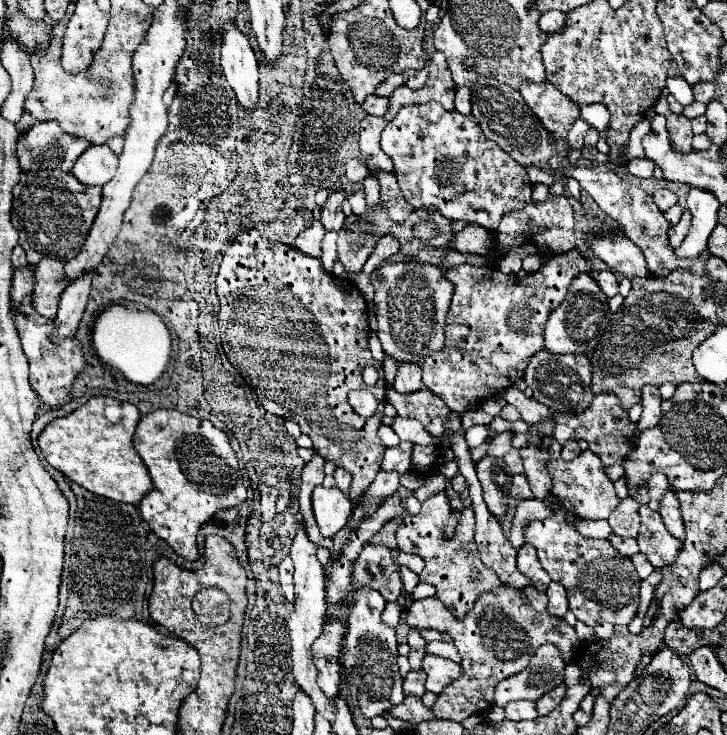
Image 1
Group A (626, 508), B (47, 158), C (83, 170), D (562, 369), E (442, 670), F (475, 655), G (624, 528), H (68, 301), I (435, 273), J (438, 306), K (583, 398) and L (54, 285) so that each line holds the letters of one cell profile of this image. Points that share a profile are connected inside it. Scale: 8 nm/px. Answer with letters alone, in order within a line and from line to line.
A G
B
C
D K
E
F
H
I J
L

